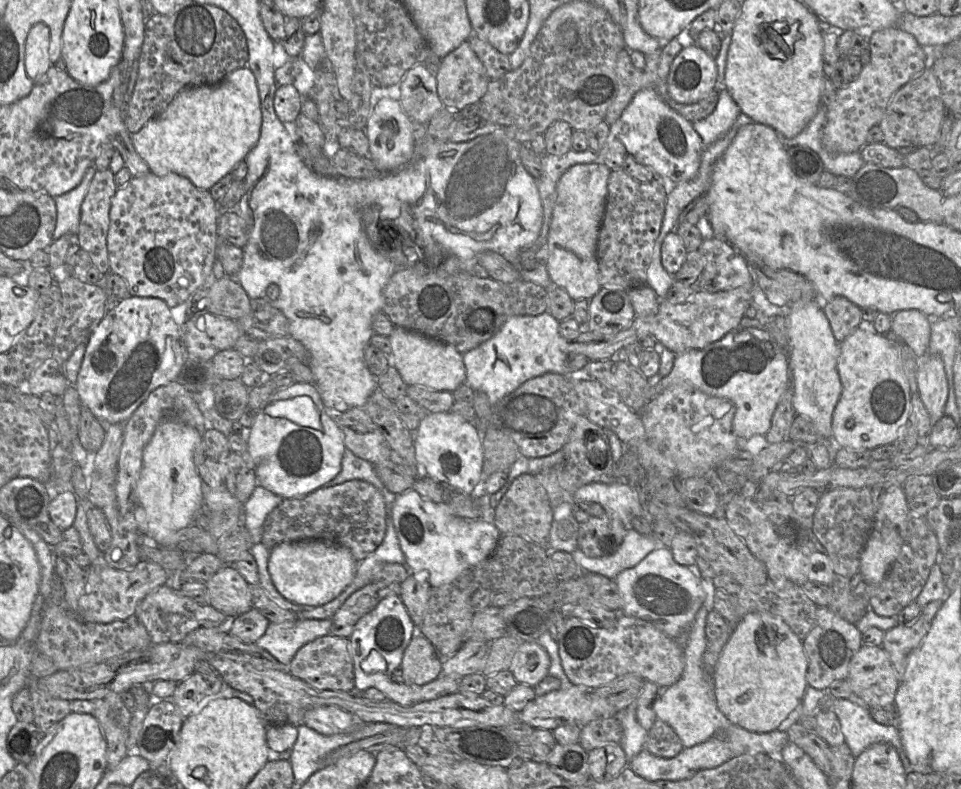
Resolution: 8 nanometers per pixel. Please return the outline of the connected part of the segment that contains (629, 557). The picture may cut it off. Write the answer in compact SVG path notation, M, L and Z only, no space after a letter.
M628 530L621 547L612 557L592 558L586 556L580 549L571 554L580 570L614 579L622 571L638 565L656 549L658 548L653 537L653 530L652 535Z

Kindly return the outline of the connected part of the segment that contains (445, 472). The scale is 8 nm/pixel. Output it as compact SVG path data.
M451 412L428 413L421 421L414 434L415 459L426 476L452 487L470 496L479 496L480 480L483 467L483 446L480 429L474 421L467 421Z

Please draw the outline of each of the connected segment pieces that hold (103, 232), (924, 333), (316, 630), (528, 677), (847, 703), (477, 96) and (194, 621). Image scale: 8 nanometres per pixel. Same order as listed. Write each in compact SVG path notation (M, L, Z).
M109 169L97 170L91 180L89 190L81 205L80 223L75 242L85 250L98 271L102 274L110 272L110 264L107 250L107 234L110 225L110 206L117 186L114 179L115 174Z
M907 309L895 312L892 316L892 333L911 348L917 357L928 355L931 324L921 311Z
M331 619L270 623L256 643L278 662L289 666L301 647L316 638L329 635L331 627Z
M525 641L517 649L510 672L518 684L535 687L547 675L551 660L546 650L537 641Z
M829 698L826 705L837 715L845 744L855 758L873 744L889 743L897 750L905 770L908 772L911 769L896 727L877 723L862 702Z
M464 41L442 58L436 80L437 93L443 106L460 111L467 105L480 102L490 78L470 44Z
M165 585L148 594L139 603L135 619L145 627L152 644L161 644L181 642L189 633L200 628L225 627L233 618L229 618L208 604L195 603L182 596L179 590Z

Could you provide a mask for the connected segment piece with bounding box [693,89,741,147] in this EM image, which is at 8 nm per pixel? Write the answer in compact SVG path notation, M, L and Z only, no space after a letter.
M727 89L720 92L714 111L705 119L693 124L704 147L716 142L735 124L741 110Z

